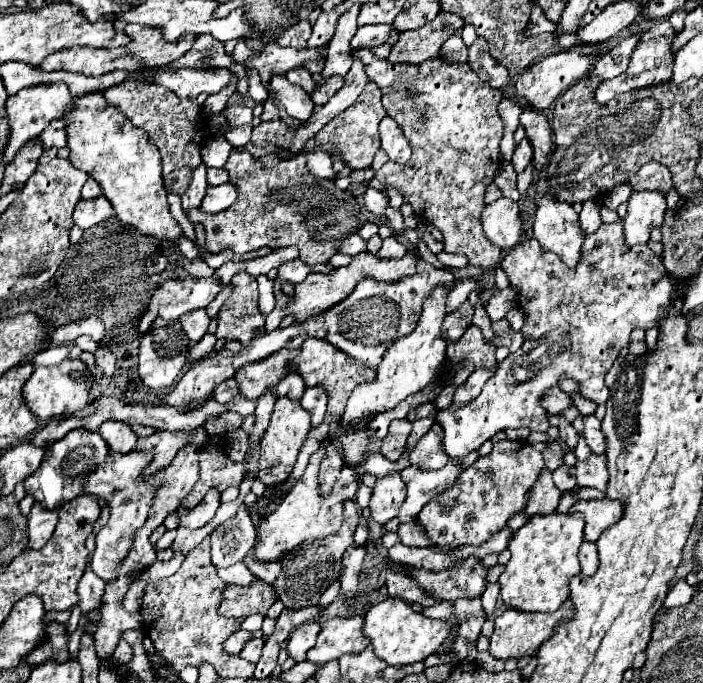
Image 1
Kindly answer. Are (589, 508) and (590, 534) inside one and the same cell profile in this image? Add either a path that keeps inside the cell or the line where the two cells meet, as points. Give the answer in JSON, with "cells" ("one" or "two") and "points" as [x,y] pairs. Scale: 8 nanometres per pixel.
{"cells":"one","points":[[592,521]]}

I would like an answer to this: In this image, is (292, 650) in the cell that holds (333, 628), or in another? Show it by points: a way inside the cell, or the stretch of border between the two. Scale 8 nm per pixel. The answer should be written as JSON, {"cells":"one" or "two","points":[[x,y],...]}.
{"cells":"two","points":[[307,661],[307,652],[311,648],[313,648],[313,646],[315,646],[317,636],[321,631],[321,625]]}

